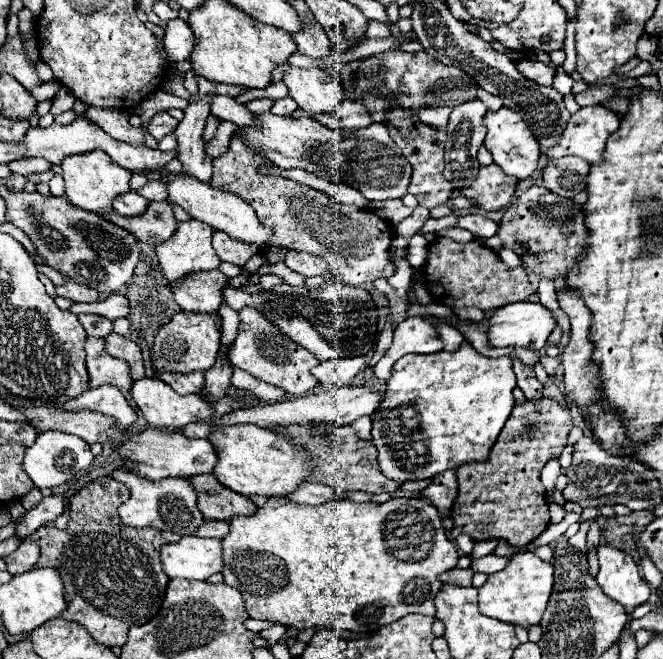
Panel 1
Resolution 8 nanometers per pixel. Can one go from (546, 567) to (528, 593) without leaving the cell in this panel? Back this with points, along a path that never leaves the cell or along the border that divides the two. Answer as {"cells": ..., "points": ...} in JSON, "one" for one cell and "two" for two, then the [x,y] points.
{"cells":"one","points":[[540,584]]}

